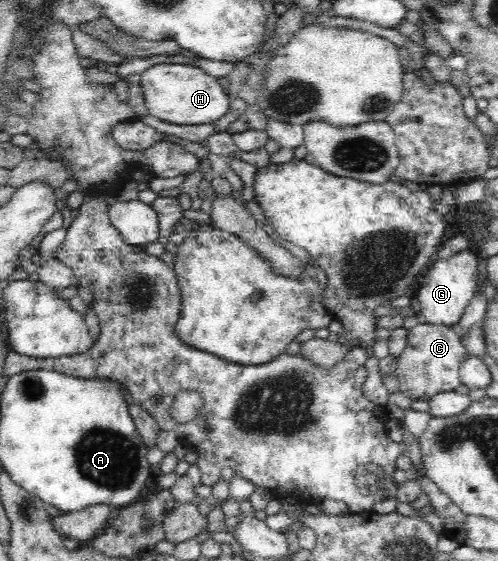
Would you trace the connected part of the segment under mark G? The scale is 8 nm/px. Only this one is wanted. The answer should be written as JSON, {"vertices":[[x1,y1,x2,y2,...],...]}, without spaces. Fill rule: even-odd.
{"vertices":[[470,248,461,250,445,260,434,259,414,296,418,298,420,313,415,315,419,322,456,327,468,303,478,290,478,255]]}

